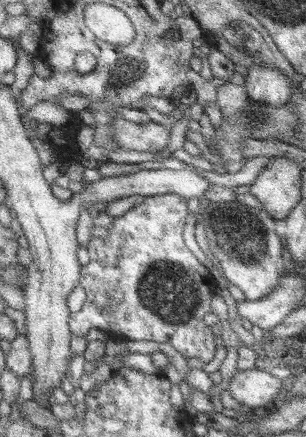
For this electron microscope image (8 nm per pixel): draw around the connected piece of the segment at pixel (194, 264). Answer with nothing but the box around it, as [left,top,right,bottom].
[69,194,219,363]

